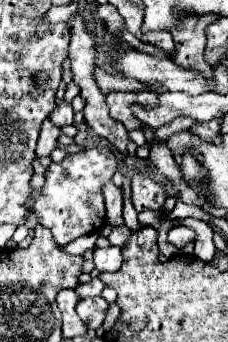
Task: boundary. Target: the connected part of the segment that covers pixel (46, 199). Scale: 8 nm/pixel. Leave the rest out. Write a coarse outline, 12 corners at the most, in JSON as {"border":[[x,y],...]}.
{"border":[[109,148],[67,154],[47,168],[33,204],[65,246],[105,224]]}

